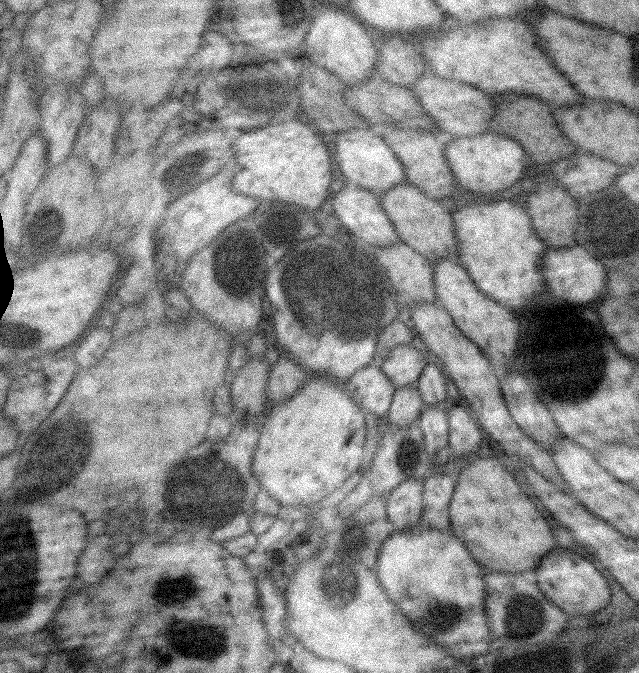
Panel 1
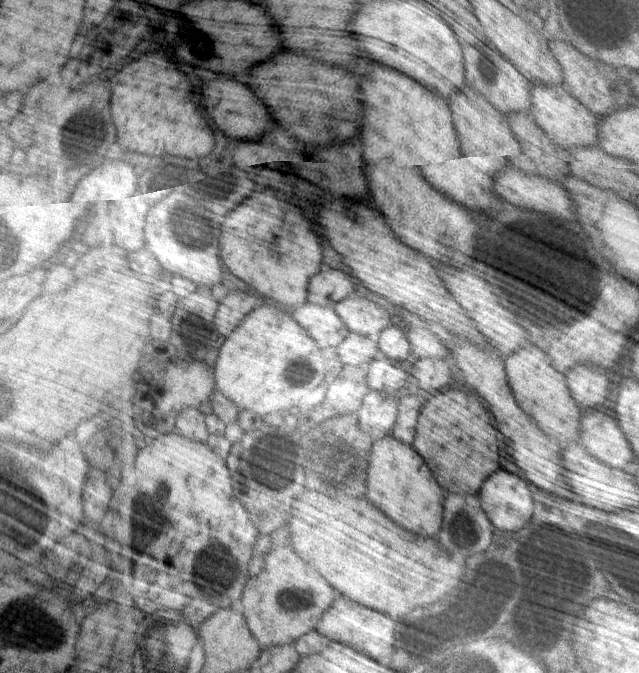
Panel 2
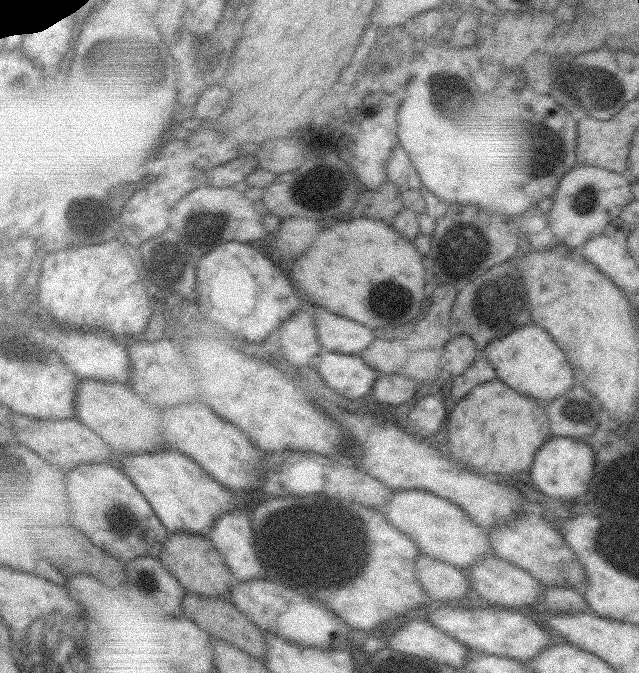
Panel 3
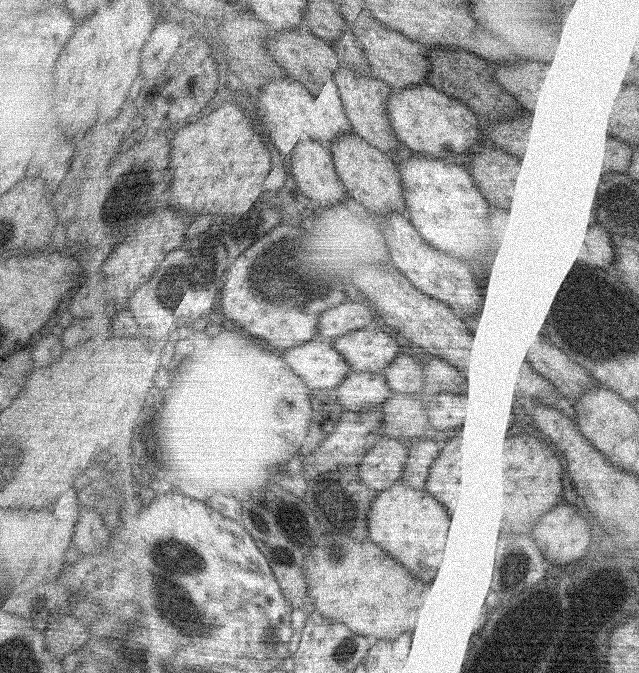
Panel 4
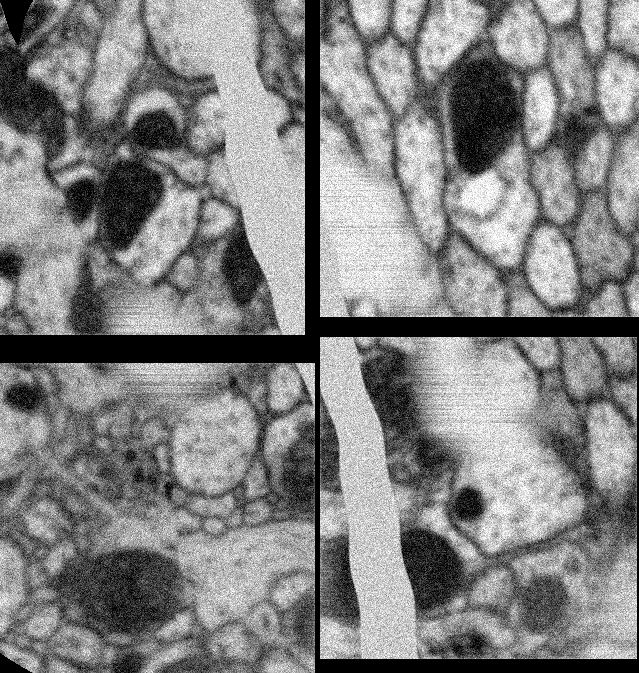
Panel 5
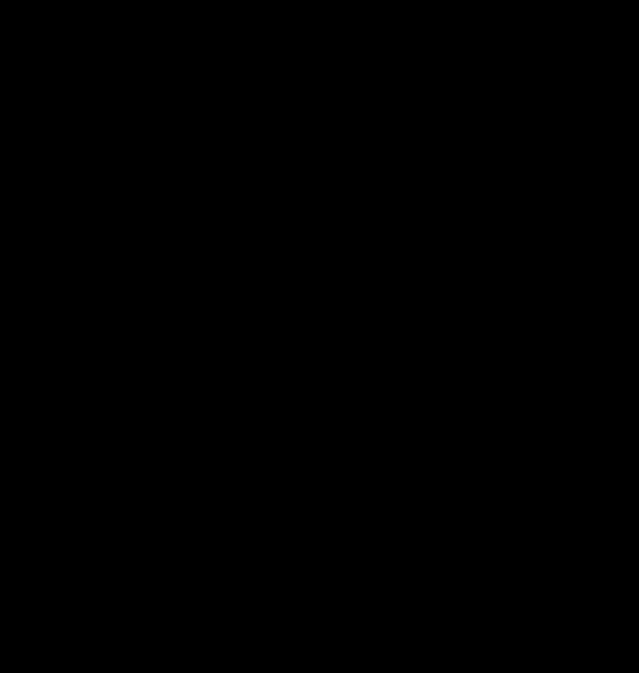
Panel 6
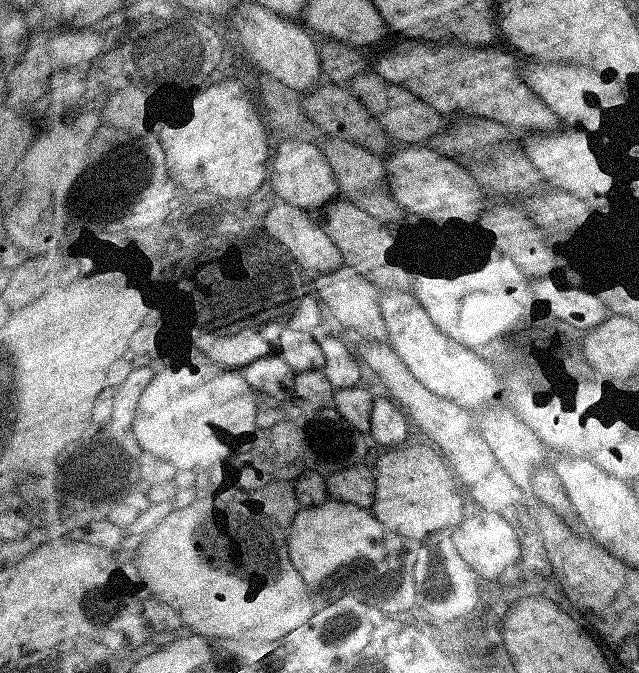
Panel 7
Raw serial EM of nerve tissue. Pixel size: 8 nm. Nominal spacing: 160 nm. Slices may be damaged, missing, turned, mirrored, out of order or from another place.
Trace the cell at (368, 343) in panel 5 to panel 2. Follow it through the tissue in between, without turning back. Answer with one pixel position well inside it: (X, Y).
(365, 317)

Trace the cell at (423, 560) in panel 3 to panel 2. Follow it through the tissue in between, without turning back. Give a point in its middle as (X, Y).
(591, 390)

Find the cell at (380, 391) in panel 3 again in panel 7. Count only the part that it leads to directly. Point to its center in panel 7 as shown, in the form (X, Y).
(343, 370)

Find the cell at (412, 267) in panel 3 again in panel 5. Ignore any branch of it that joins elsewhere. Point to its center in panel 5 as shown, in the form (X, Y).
(214, 445)

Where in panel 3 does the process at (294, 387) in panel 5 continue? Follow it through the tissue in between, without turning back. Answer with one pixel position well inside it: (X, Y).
(340, 336)

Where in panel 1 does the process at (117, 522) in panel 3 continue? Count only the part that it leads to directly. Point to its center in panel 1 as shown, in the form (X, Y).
(487, 163)

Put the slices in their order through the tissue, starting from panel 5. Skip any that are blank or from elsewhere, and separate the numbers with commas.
5, 7, 1, 4, 2, 3

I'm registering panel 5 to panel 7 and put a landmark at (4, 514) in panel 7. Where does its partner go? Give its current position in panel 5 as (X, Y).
(35, 522)

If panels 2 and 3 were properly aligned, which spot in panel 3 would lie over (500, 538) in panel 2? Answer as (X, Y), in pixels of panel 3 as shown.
(597, 440)

